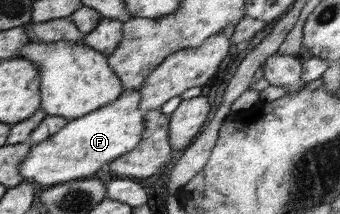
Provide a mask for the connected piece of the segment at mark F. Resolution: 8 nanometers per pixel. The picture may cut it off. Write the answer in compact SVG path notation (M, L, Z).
M130 89L109 104L80 116L68 123L42 143L34 144L18 164L18 173L25 181L52 187L67 181L88 179L104 164L132 151L141 140L145 110L139 108L141 95Z

